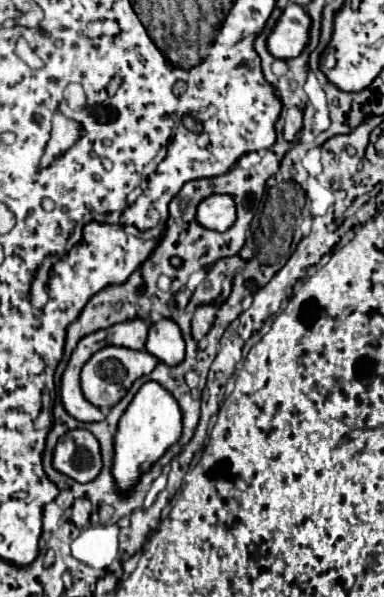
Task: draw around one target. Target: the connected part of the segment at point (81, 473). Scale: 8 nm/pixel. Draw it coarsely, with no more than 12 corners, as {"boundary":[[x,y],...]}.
{"boundary":[[64,433],[52,467],[78,483],[102,469],[96,437]]}

